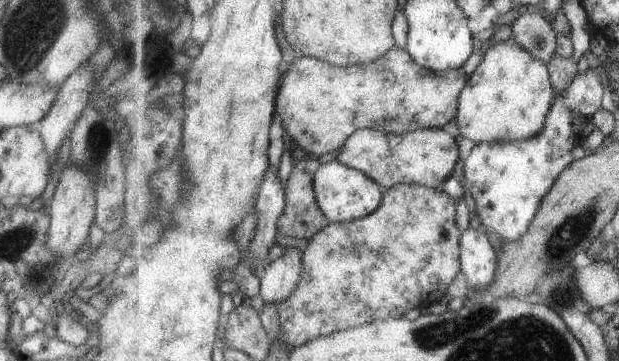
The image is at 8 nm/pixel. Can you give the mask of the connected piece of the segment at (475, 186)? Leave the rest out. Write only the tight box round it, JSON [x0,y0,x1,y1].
[464,68,603,241]

